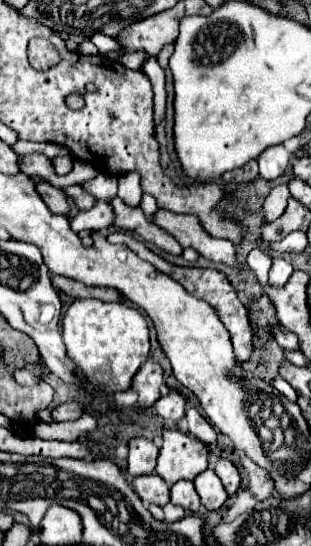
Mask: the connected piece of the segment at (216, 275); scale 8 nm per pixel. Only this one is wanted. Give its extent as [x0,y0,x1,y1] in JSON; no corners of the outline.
[107,232,253,364]

